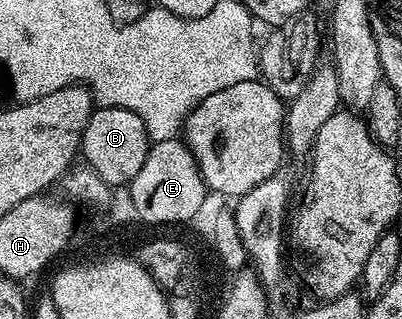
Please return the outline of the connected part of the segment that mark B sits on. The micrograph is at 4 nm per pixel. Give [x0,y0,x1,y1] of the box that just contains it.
[80,106,149,188]

